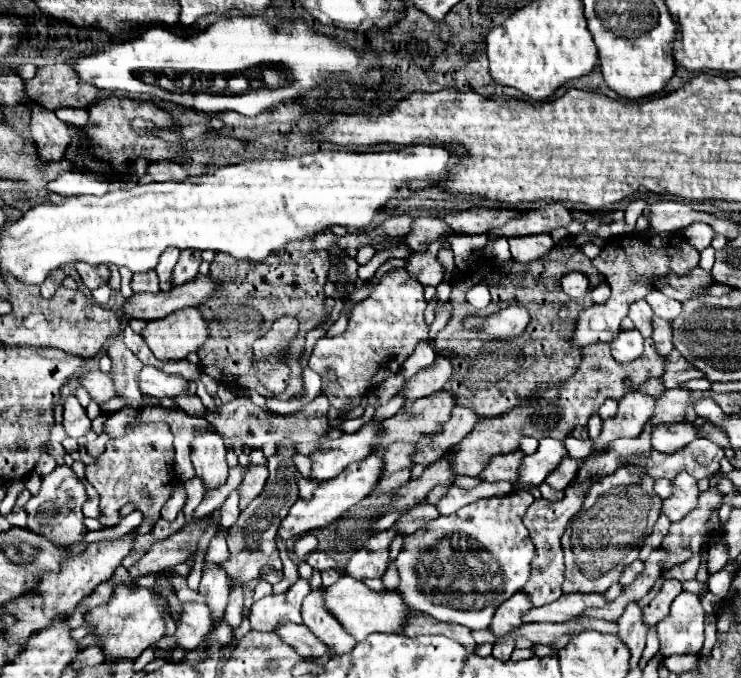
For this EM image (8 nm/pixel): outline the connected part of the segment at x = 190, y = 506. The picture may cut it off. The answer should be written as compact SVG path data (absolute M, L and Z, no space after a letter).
M192 478L192 480L186 480L184 482L184 486L186 486L186 494L188 494L188 500L186 500L186 504L184 504L184 514L186 514L186 522L190 522L192 520L192 516L194 516L194 508L202 502L202 498L204 498L204 488L202 488L202 482L198 480L198 478Z

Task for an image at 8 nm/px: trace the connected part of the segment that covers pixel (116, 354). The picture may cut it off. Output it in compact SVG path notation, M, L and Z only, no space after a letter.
M120 338L112 340L112 344L108 346L108 356L112 360L112 380L116 394L126 398L126 406L144 406L140 388L136 388L136 374L140 374L140 368L144 368L144 364Z

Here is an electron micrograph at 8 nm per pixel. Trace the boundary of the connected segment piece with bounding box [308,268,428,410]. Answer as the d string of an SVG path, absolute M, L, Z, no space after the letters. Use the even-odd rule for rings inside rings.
M396 268L382 276L376 290L356 302L352 308L350 330L333 337L325 336L314 344L310 356L310 368L318 372L324 380L322 392L328 396L330 404L338 410L346 410L348 404L358 406L364 388L378 386L390 374L396 374L404 360L414 352L416 342L428 338L428 326L424 322L424 294L422 284L412 280L406 270ZM332 368L336 372L338 388L330 388L326 378L326 370Z

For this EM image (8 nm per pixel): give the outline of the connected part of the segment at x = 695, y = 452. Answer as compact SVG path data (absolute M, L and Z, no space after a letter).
M700 438L680 448L680 452L662 454L652 450L648 456L636 456L634 460L630 460L630 464L638 464L646 468L646 472L652 478L674 480L680 472L688 472L696 480L702 480L720 470L722 458L724 458L724 450L718 444L714 444L708 438Z

